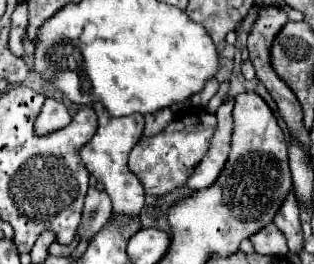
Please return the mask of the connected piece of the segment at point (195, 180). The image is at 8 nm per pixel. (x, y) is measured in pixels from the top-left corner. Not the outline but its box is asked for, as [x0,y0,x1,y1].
[188,99,232,189]

